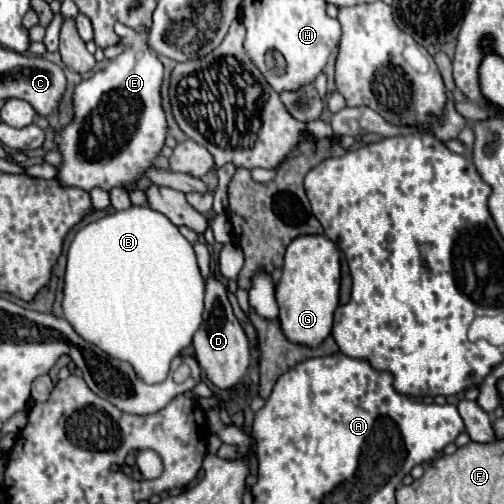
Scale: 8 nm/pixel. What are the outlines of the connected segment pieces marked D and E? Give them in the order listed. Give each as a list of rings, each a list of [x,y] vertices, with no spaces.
[[[214,276],[208,278],[206,284],[206,308],[204,308],[204,322],[200,324],[198,332],[194,334],[194,350],[196,350],[196,360],[200,368],[206,372],[206,378],[218,388],[218,390],[232,390],[244,374],[248,372],[250,366],[250,344],[248,338],[238,324],[236,316],[232,314],[232,306],[226,298],[226,286],[216,280]]]
[[[116,24],[116,34],[128,46],[124,54],[110,60],[104,70],[96,72],[92,78],[80,82],[74,90],[74,120],[64,130],[58,132],[56,142],[64,164],[58,168],[58,180],[64,186],[76,186],[82,190],[102,188],[110,190],[116,186],[128,186],[134,178],[142,176],[152,160],[160,154],[166,138],[166,116],[160,106],[160,84],[162,84],[162,62],[158,54],[146,46],[148,32],[134,32],[122,24]]]

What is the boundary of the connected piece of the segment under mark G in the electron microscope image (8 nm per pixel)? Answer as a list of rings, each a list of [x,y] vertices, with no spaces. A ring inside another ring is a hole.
[[[300,236],[288,244],[282,278],[276,286],[280,326],[284,336],[298,346],[316,348],[332,332],[332,316],[338,306],[340,254],[334,242],[324,236]]]

